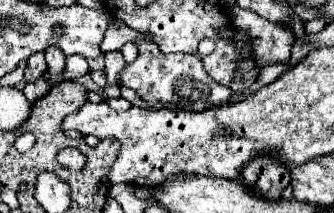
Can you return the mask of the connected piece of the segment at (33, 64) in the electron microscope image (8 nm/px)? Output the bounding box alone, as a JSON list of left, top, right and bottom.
[24,54,46,82]

